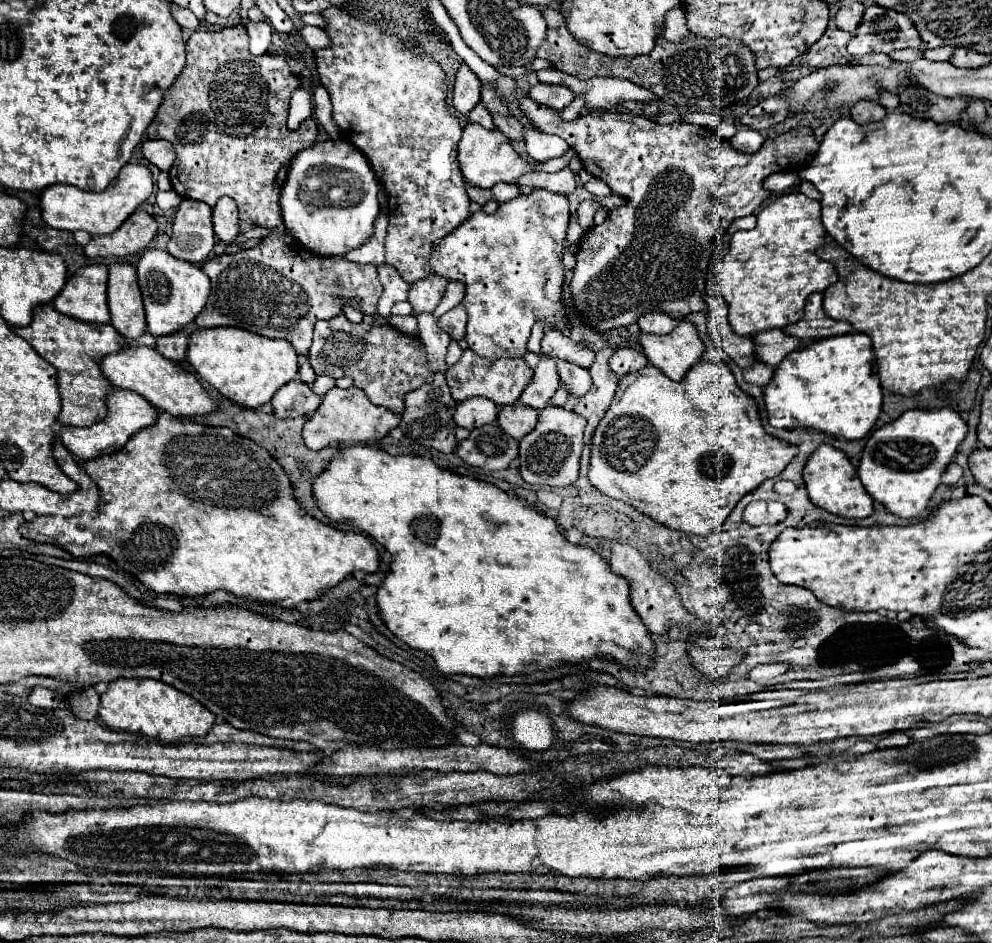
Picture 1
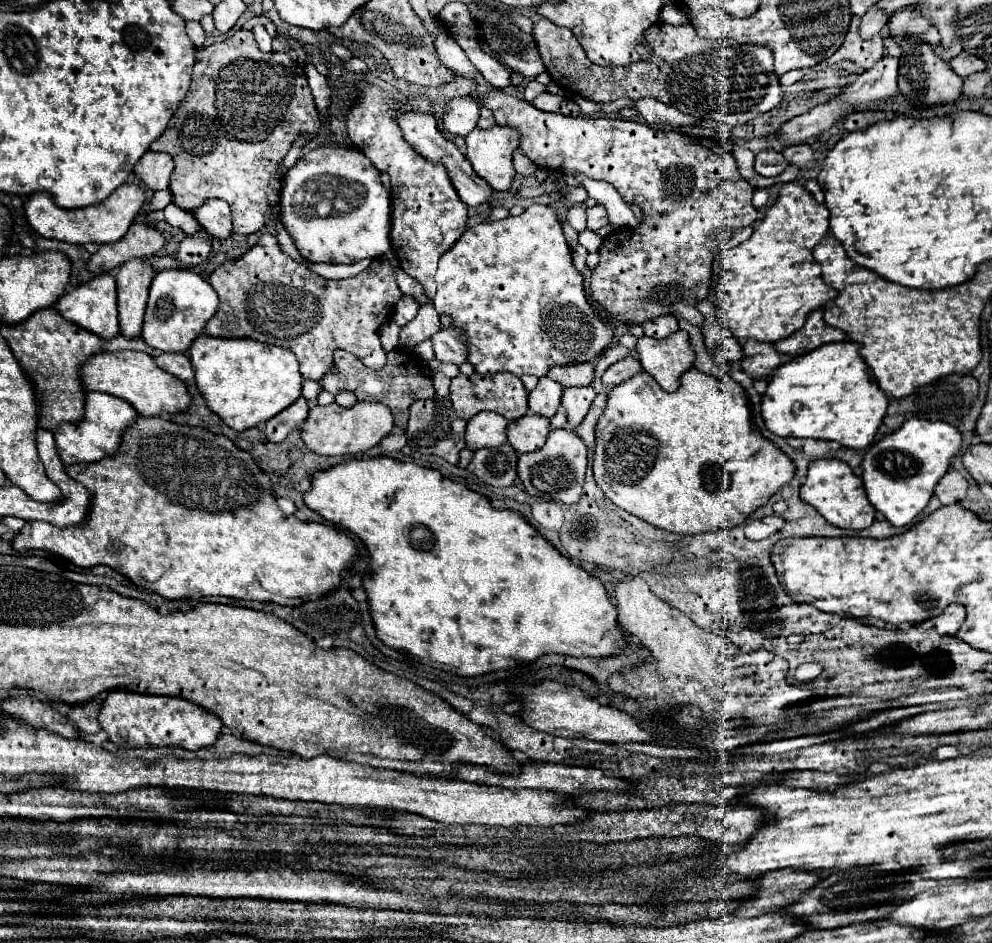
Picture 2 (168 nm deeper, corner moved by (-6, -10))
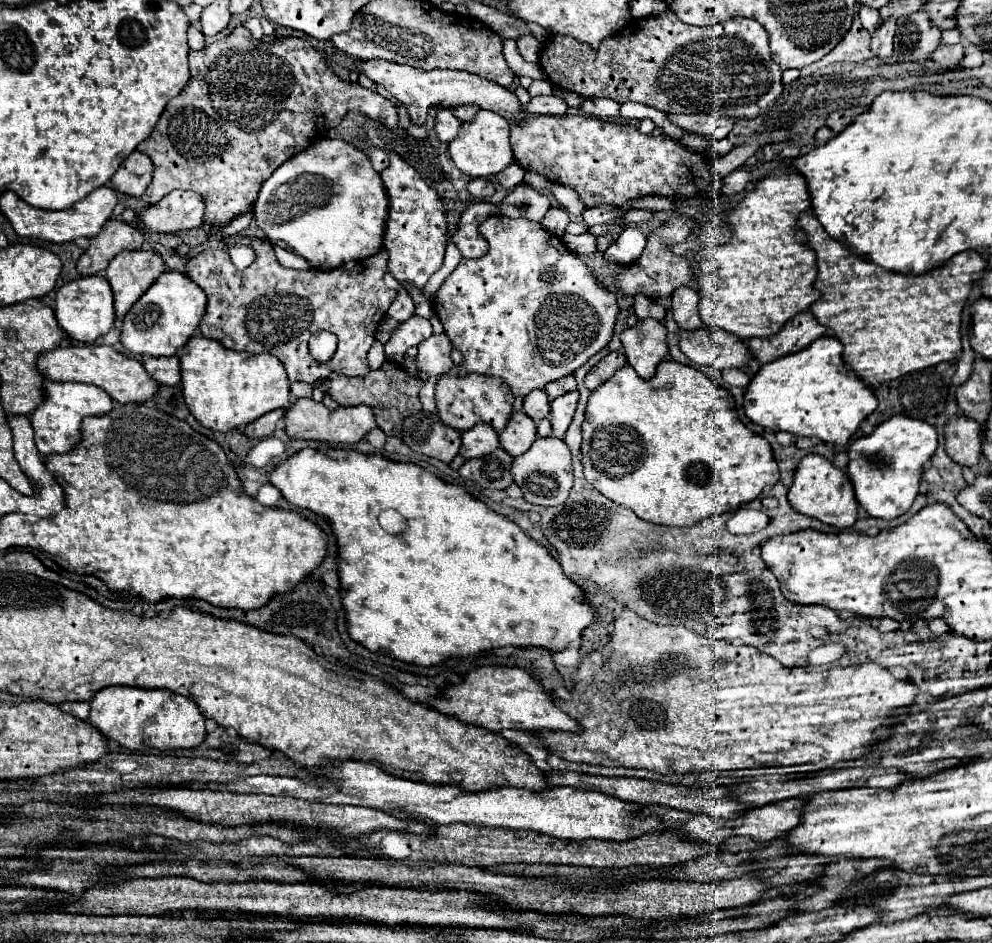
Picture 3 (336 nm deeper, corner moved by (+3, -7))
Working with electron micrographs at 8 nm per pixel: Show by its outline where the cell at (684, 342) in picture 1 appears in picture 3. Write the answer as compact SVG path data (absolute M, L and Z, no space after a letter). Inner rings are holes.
M638 320L632 328L622 330L620 340L628 364L644 380L654 376L656 366L668 356L666 328L658 320Z

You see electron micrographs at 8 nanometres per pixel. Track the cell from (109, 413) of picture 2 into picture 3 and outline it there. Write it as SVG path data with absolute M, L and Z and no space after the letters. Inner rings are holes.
M48 380L44 388L44 402L32 410L30 422L34 428L34 442L42 456L46 454L62 454L72 450L80 442L80 422L84 416L100 416L112 410L112 398L90 384L74 384L74 382L54 382Z

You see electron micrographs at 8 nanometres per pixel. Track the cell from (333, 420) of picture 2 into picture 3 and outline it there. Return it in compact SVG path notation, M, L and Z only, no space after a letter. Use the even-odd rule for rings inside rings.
M298 398L292 406L286 408L284 414L284 424L286 424L286 434L296 440L322 440L328 444L354 444L362 440L372 428L376 428L374 414L368 406L354 406L354 408L336 408L330 412L324 404L318 404L310 398Z

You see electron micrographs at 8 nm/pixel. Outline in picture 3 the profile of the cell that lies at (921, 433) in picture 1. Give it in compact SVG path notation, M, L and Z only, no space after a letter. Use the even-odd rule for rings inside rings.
M892 416L878 424L872 434L854 440L848 448L848 476L858 504L872 518L894 520L902 516L918 496L922 466L938 446L936 428L908 416Z

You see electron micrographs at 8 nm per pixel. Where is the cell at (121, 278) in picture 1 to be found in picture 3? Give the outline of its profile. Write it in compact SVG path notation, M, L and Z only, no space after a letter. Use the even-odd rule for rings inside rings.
M152 250L120 252L108 264L104 276L114 292L116 318L122 320L132 304L166 272L164 258Z

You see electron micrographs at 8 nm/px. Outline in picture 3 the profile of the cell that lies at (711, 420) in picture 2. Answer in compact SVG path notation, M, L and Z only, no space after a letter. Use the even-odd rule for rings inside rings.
M662 360L658 364L658 370L652 378L644 380L636 374L636 370L632 370L630 366L624 366L622 370L618 370L610 380L606 380L600 388L596 388L590 398L588 398L588 406L586 406L586 420L582 424L582 466L584 466L584 476L586 480L596 486L608 500L630 508L638 518L652 522L652 524L664 524L664 526L694 526L704 518L710 516L718 516L718 514L726 514L732 512L736 506L754 500L766 486L774 486L780 478L778 474L778 464L772 456L772 448L768 444L766 438L754 434L752 430L748 430L736 416L734 408L730 406L730 396L724 388L716 386L710 382L710 378L706 374L702 374L700 370L692 368L692 366L684 366L678 364L674 360Z

